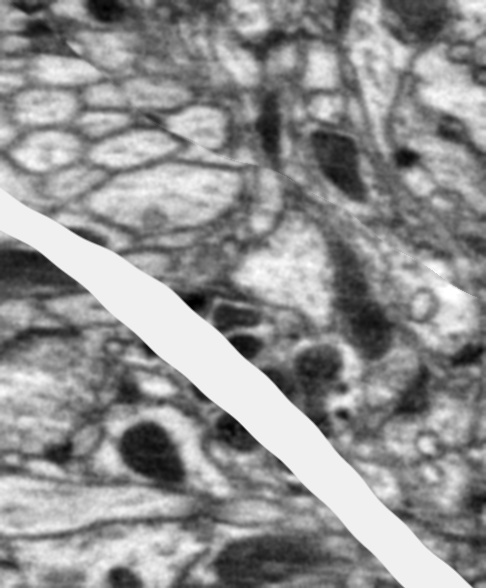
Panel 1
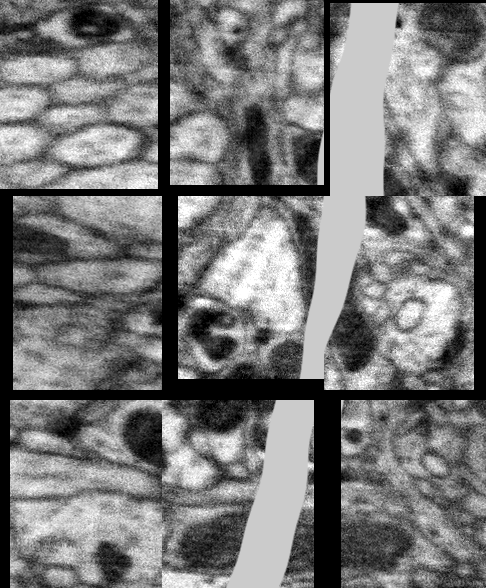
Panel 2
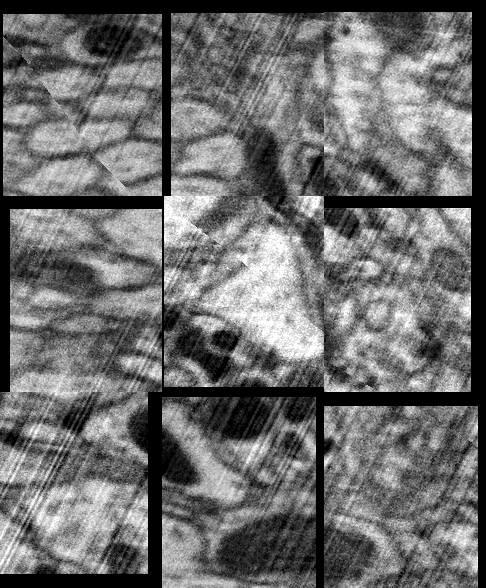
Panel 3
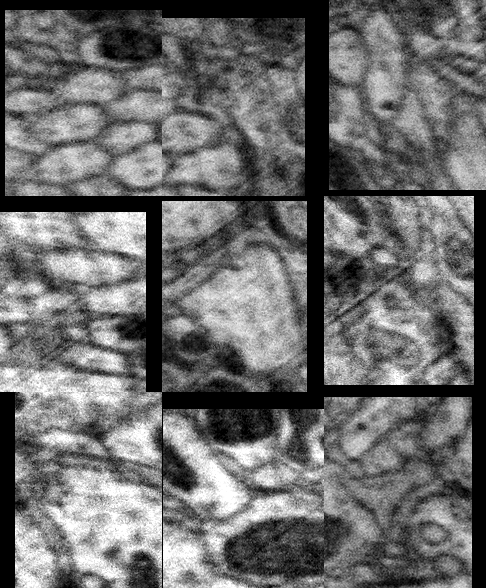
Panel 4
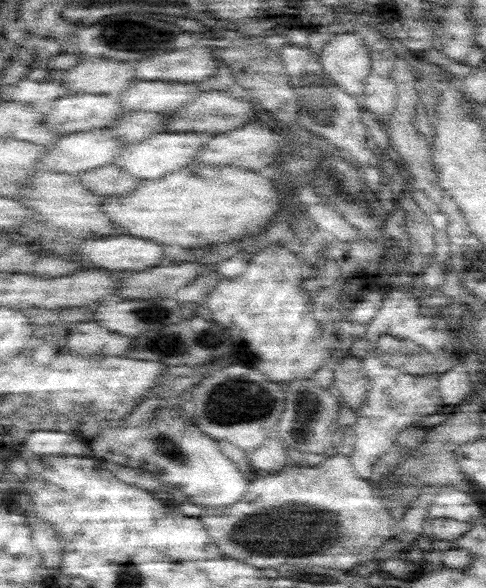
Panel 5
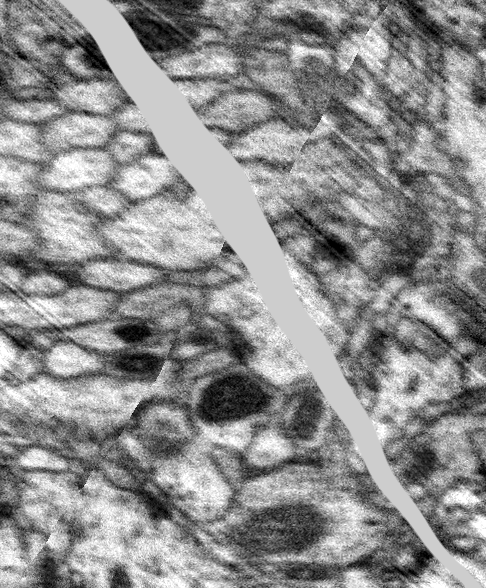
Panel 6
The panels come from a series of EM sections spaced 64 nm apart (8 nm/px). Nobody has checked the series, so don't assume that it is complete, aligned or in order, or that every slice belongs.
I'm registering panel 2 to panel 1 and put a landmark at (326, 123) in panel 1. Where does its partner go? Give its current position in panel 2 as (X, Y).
(307, 130)

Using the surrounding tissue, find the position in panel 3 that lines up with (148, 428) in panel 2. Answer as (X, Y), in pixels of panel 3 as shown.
(143, 417)

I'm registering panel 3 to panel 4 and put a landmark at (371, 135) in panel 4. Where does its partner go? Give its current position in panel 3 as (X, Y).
(342, 144)

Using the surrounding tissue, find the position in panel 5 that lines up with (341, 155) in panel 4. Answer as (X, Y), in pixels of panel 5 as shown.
(336, 161)

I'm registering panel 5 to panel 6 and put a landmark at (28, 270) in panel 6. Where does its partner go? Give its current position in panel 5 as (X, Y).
(46, 252)

